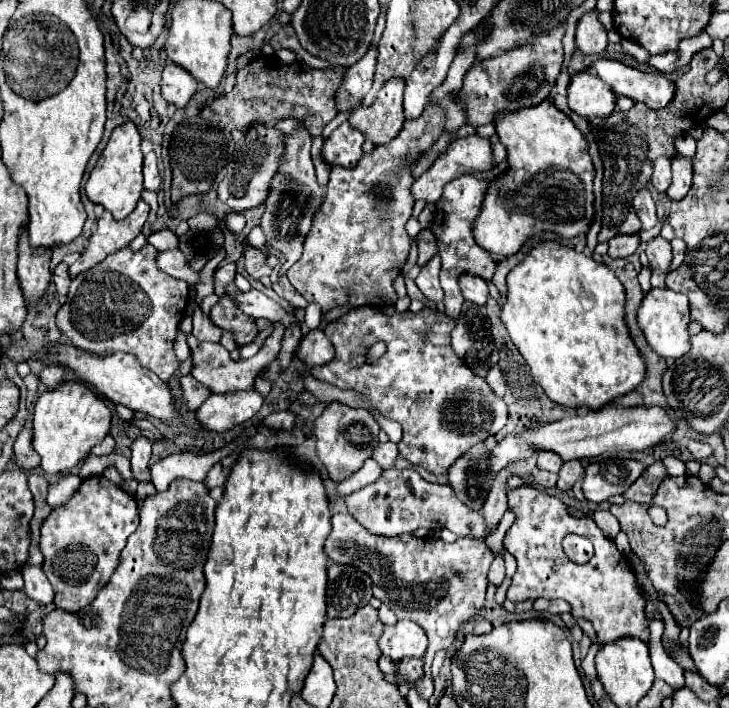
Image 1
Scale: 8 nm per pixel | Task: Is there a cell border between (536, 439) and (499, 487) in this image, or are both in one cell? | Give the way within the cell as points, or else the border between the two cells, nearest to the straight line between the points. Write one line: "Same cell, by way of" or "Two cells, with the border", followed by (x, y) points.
Two cells, with the border (494, 476), (499, 471), (501, 471), (501, 469), (506, 468), (506, 466), (513, 466)

